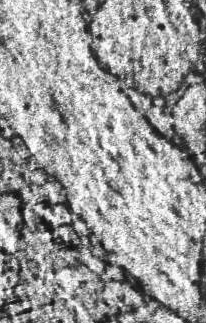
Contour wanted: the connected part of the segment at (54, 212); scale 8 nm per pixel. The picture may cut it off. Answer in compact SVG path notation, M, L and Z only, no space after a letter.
M55 204L55 206L43 208L43 220L53 226L63 226L63 224L73 224L75 218L65 204Z

